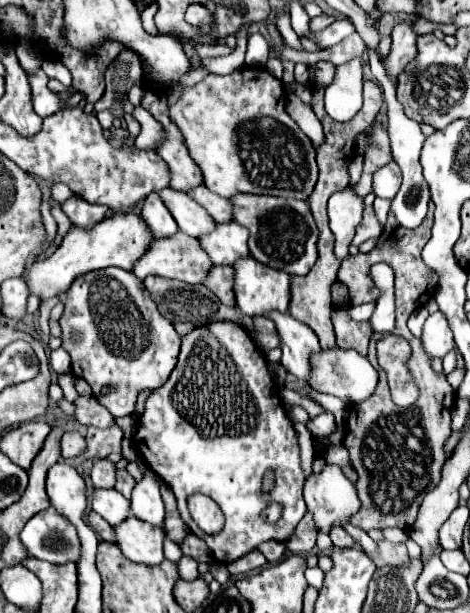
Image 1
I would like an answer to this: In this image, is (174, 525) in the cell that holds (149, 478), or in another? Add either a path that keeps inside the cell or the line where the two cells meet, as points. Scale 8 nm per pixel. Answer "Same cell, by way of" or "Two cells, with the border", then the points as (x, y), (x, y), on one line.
Two cells, with the border (161, 482), (160, 493), (165, 505), (165, 517), (163, 527)

